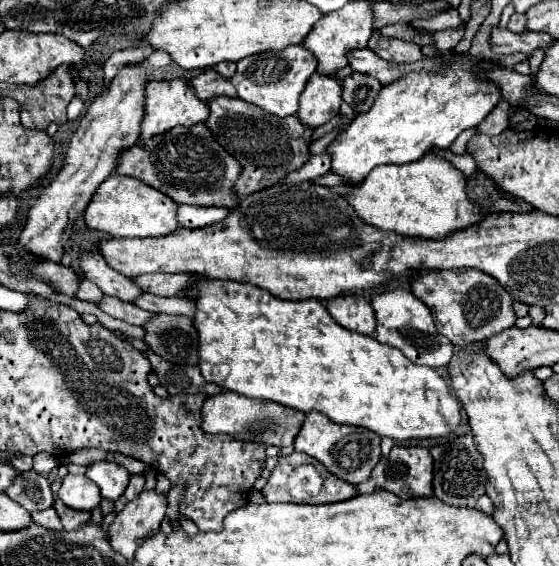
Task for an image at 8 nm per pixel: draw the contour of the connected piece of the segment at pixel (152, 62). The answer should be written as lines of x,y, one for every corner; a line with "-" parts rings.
154,51
146,61
142,61
144,65
148,65
148,67
152,67
154,71
156,69
160,69
160,67
166,67
166,65
170,65
172,63
172,57
166,53
166,51

